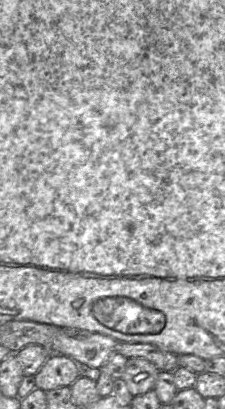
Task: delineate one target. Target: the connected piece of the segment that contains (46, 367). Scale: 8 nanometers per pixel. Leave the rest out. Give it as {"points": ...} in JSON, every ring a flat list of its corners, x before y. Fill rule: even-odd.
{"points":[[52,354,34,376,36,388,44,392,70,387,79,377,77,362,59,354]]}

